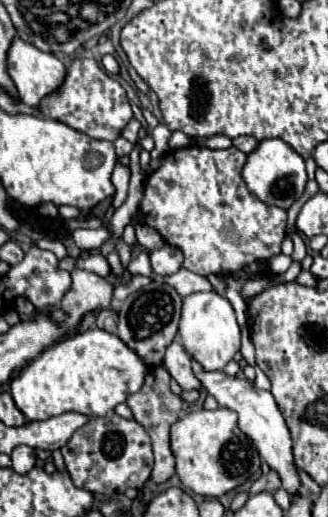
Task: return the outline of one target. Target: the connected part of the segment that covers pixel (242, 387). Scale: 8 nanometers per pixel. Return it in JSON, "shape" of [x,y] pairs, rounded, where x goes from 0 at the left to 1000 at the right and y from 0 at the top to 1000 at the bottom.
{"shape":[[[582,691],[582,702],[588,702],[588,721],[613,737],[613,745],[631,752],[631,760],[662,772],[668,787],[704,791],[729,803],[729,830],[777,857],[796,888],[857,919],[863,946],[875,946],[881,957],[899,957],[912,950],[912,919],[905,919],[893,876],[887,876],[887,845],[832,764],[820,756],[784,752],[753,733],[698,729],[680,718],[625,718],[588,691]]]}

